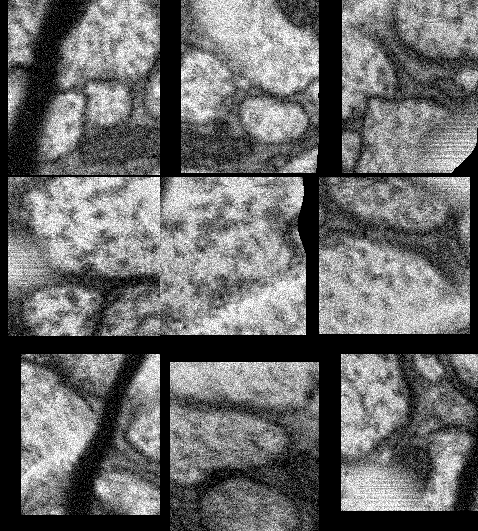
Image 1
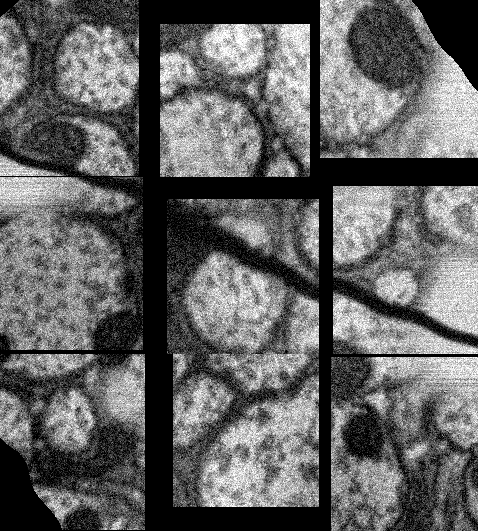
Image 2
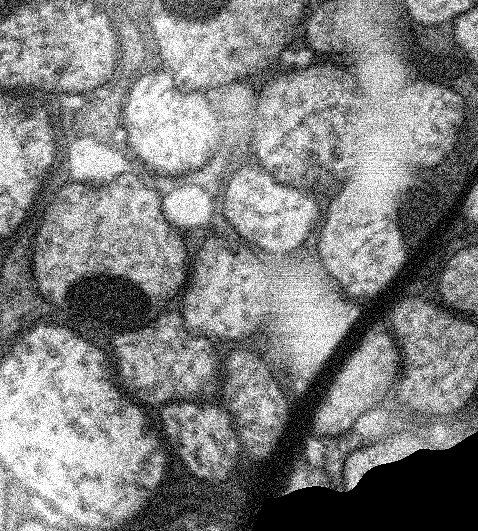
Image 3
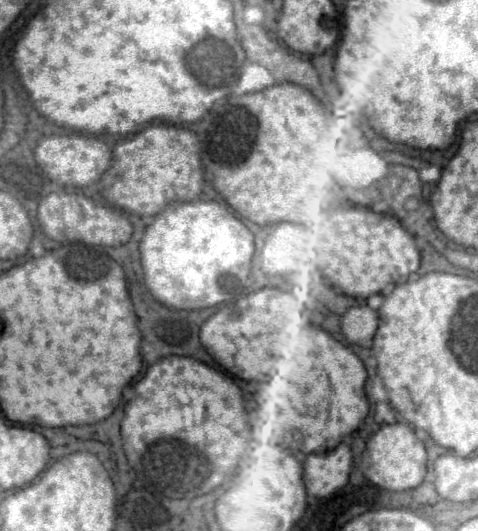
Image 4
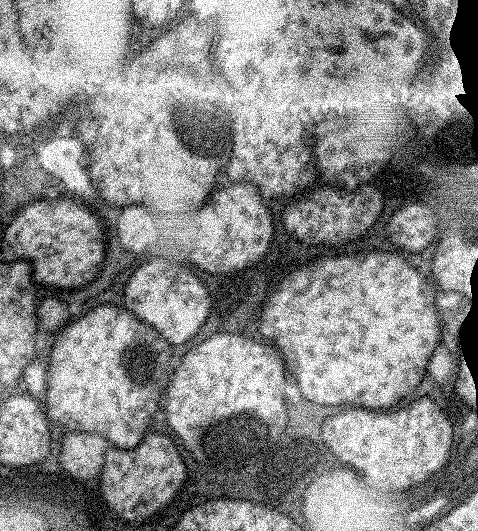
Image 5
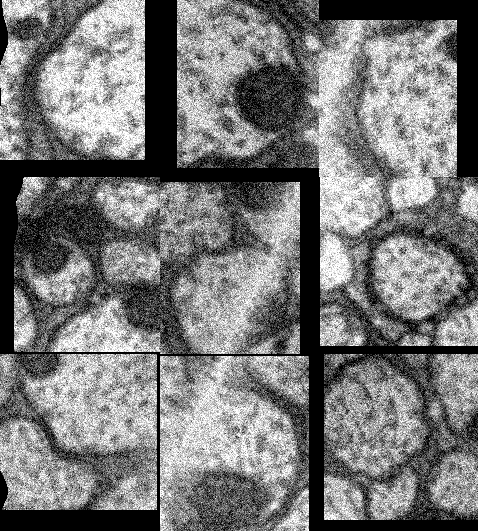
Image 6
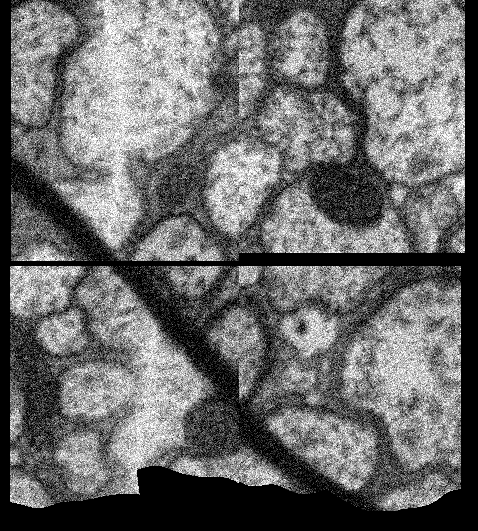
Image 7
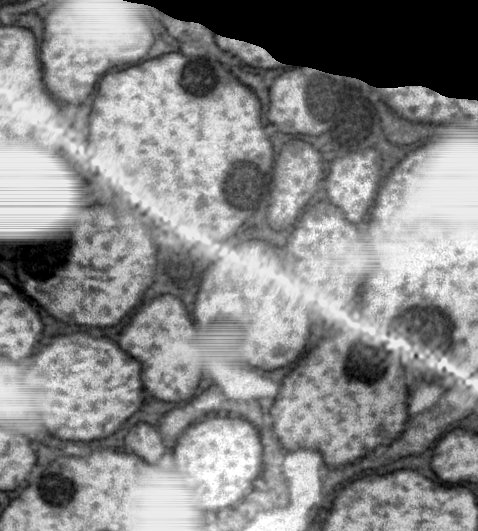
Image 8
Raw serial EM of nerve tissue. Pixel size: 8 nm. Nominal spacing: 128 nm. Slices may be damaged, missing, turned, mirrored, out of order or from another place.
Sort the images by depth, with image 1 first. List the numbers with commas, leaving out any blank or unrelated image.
1, 5, 3, 7, 2, 4, 6, 8

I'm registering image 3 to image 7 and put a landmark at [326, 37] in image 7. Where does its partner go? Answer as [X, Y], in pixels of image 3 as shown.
[180, 459]

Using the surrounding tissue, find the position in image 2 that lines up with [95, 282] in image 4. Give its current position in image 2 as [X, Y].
[113, 314]

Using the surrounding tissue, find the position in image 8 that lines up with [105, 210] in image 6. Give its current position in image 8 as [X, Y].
[352, 162]

